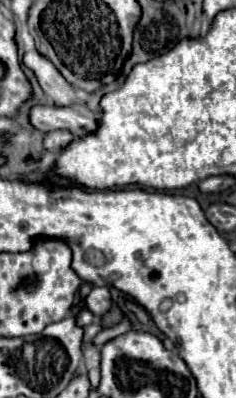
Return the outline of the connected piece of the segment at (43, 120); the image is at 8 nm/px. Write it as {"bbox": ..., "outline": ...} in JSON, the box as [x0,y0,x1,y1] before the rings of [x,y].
{"bbox":[29,105,97,137],"outline":[[[35,105],[29,111],[29,123],[37,131],[53,131],[53,129],[69,129],[75,137],[85,135],[97,127],[97,115],[83,115],[73,107],[57,107],[57,105]]]}

